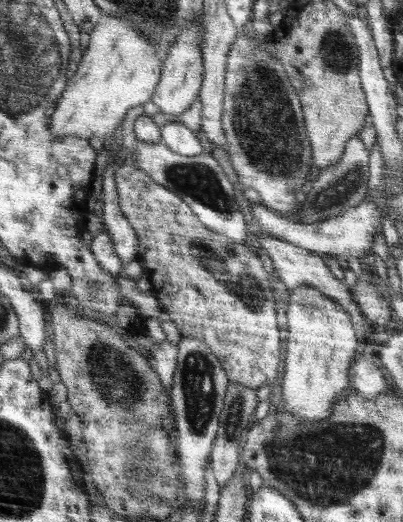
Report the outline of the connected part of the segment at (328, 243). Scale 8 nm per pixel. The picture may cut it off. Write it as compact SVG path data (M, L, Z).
M369 196L364 197L354 209L348 209L340 216L332 216L318 223L305 225L294 223L287 216L276 213L260 203L257 203L256 206L247 203L245 206L253 214L254 220L258 222L259 229L262 232L268 233L280 241L284 240L296 247L304 248L317 254L326 253L332 256L347 257L350 255L354 256L354 258L362 258L366 254L370 254L370 244L374 240L374 232L382 228L377 206Z

